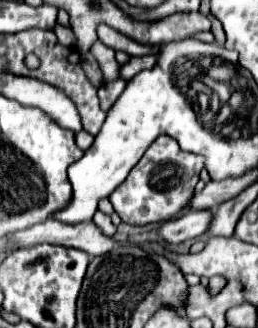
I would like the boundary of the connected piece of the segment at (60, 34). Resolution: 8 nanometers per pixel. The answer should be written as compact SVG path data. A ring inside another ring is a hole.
M55 24L53 32L55 32L55 36L57 36L57 40L59 40L61 46L71 46L71 48L75 46L75 34L69 28L65 28L61 24Z

